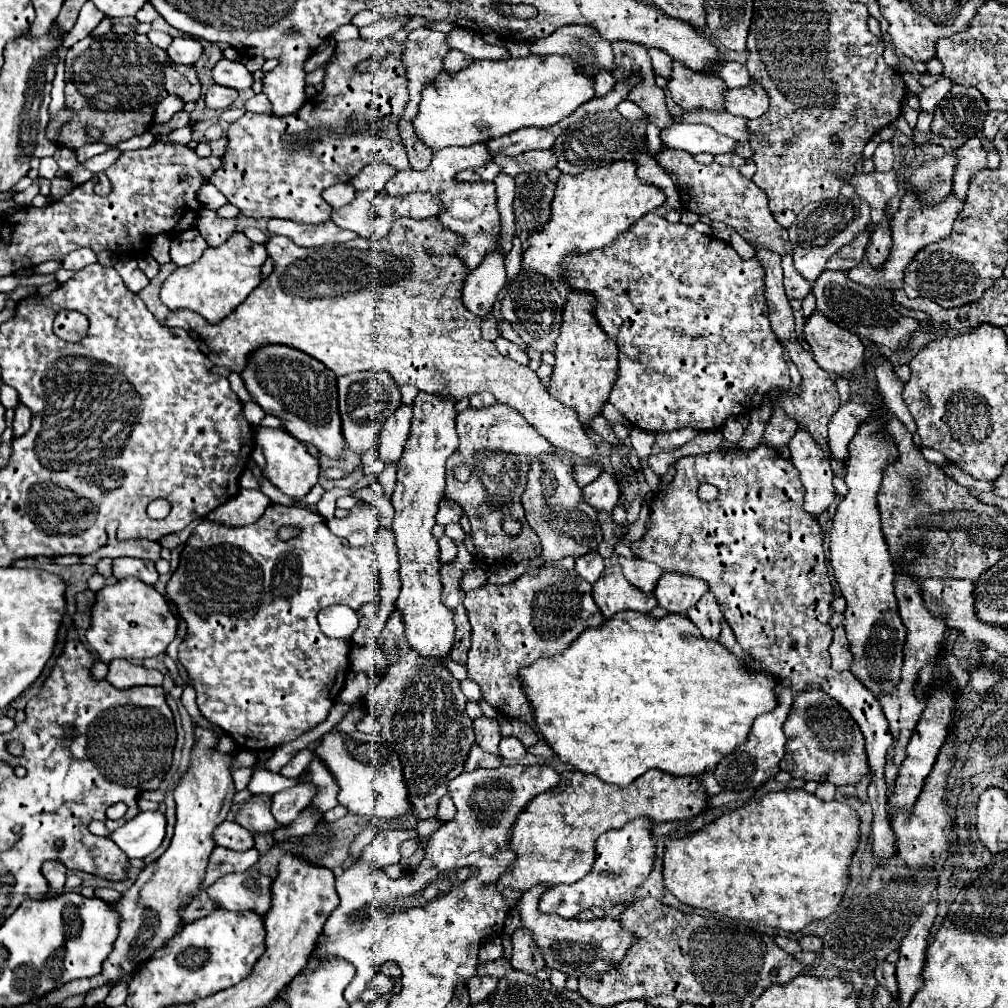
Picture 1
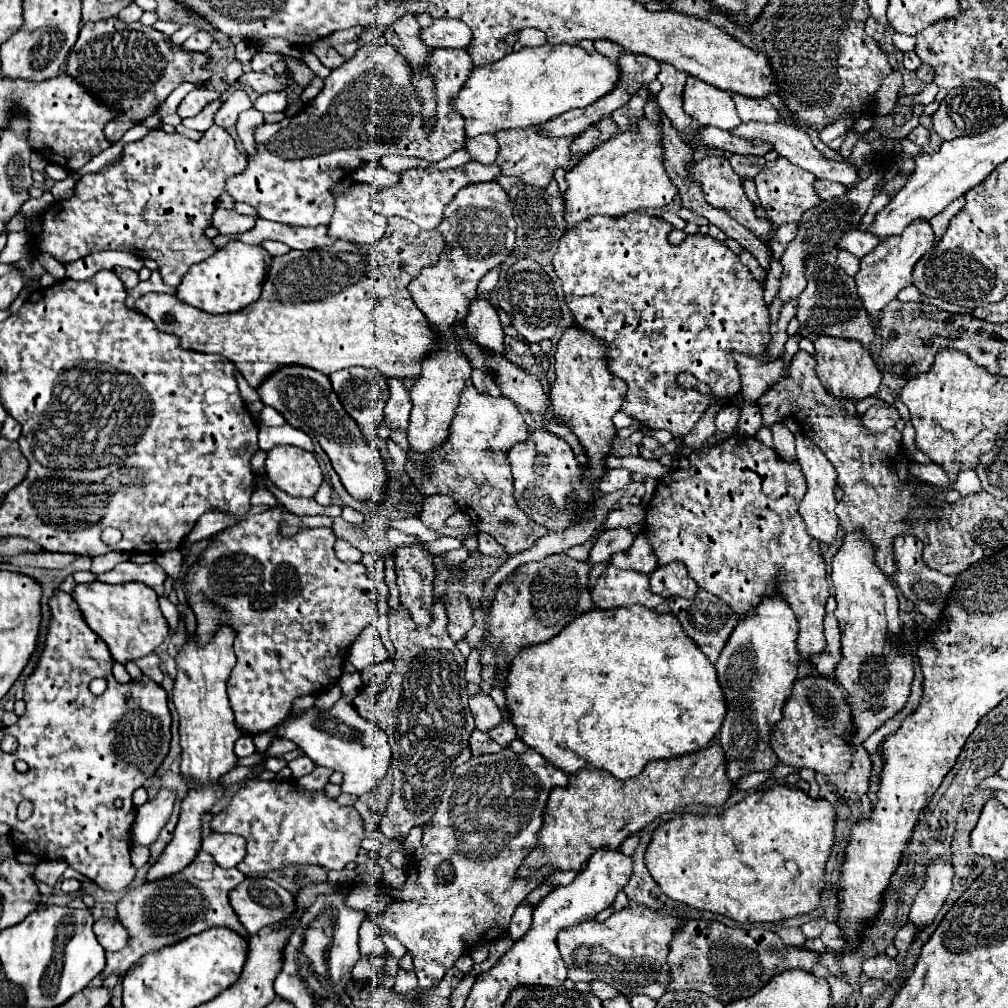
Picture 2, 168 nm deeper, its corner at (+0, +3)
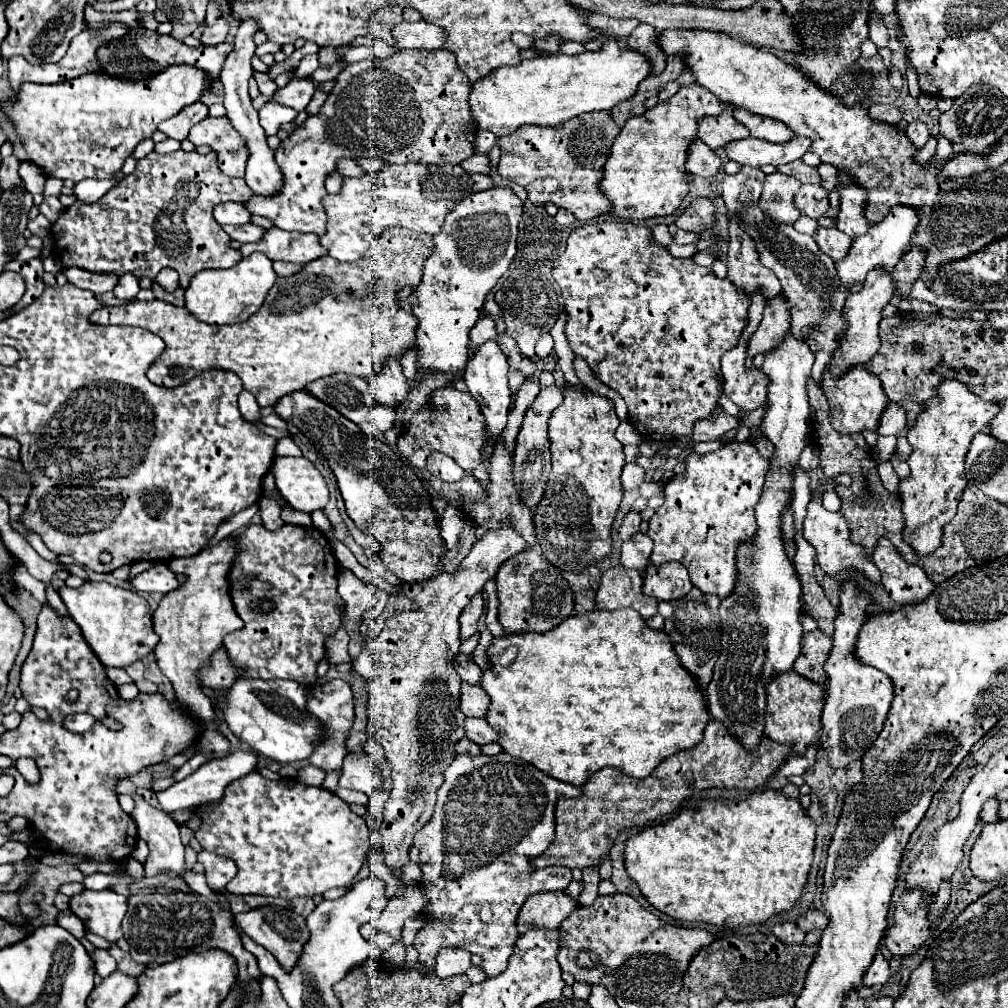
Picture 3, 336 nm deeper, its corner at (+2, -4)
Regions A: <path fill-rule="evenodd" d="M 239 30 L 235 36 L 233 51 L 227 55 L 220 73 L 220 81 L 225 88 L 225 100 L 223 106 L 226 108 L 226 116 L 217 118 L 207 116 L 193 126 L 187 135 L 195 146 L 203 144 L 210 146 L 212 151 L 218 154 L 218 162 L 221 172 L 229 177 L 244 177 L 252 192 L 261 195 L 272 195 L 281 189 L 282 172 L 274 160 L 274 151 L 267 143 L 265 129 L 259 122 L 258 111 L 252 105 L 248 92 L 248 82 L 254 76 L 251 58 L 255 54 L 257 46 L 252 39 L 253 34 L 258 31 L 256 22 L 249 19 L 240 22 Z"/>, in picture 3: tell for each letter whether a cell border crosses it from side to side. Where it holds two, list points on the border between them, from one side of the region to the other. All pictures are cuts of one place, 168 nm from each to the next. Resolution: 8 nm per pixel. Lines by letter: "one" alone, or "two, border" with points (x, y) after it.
A: two, border (226, 116), (229, 123), (244, 142), (247, 154), (244, 176)

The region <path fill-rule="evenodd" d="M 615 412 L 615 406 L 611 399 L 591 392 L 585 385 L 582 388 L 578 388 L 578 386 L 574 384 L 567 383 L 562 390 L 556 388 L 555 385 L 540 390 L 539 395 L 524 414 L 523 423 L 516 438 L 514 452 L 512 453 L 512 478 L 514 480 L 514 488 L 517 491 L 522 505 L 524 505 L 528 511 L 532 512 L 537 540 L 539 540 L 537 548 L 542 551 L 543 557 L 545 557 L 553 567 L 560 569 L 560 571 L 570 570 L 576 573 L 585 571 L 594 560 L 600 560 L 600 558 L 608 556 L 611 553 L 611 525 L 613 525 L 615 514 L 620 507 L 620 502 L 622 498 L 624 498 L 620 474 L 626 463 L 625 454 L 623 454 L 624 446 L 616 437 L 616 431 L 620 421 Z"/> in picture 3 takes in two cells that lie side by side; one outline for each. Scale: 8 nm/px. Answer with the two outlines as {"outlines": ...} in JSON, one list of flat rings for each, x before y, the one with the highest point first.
{"outlines":[[[567,383,562,388,563,402,553,410,549,420,550,453,552,468,547,479,544,498,532,513,537,540,537,548,553,567,560,571,582,572,594,560,608,556,612,549,611,525,624,498,620,474,625,466,623,444,617,440,616,431,620,424,611,399,591,392,585,385,578,388]],[[551,385,539,391,539,395,529,408,527,408,522,426,516,438,514,452,512,453,512,478,514,488,519,500,528,511,535,513,538,503,545,495,547,479,552,468,549,438,549,420,553,410,563,402,562,390]]]}

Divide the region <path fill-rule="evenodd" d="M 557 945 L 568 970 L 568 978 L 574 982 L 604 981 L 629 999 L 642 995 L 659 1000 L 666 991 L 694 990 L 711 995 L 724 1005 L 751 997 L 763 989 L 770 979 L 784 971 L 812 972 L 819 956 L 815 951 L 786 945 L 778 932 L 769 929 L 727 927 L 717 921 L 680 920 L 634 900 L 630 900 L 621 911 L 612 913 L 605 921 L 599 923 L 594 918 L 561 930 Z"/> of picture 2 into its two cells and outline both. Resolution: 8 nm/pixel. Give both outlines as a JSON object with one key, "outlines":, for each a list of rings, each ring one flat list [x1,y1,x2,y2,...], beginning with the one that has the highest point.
{"outlines":[[[630,900,626,907,621,911,612,913,611,917,605,921,599,923,594,918,561,930,558,933,557,945,570,980,572,979,574,982,604,981,619,991,619,994,623,994,629,999,642,995,653,1000,659,1000,666,993,667,986,671,982,667,954,675,932,681,926,682,920,678,917,672,917,663,911]],[[682,920,667,954,671,982,666,991,699,991,728,1005,737,999,751,997,784,971,812,972,818,956,815,951,786,945,778,932,769,929,743,929,727,927,717,921]]]}

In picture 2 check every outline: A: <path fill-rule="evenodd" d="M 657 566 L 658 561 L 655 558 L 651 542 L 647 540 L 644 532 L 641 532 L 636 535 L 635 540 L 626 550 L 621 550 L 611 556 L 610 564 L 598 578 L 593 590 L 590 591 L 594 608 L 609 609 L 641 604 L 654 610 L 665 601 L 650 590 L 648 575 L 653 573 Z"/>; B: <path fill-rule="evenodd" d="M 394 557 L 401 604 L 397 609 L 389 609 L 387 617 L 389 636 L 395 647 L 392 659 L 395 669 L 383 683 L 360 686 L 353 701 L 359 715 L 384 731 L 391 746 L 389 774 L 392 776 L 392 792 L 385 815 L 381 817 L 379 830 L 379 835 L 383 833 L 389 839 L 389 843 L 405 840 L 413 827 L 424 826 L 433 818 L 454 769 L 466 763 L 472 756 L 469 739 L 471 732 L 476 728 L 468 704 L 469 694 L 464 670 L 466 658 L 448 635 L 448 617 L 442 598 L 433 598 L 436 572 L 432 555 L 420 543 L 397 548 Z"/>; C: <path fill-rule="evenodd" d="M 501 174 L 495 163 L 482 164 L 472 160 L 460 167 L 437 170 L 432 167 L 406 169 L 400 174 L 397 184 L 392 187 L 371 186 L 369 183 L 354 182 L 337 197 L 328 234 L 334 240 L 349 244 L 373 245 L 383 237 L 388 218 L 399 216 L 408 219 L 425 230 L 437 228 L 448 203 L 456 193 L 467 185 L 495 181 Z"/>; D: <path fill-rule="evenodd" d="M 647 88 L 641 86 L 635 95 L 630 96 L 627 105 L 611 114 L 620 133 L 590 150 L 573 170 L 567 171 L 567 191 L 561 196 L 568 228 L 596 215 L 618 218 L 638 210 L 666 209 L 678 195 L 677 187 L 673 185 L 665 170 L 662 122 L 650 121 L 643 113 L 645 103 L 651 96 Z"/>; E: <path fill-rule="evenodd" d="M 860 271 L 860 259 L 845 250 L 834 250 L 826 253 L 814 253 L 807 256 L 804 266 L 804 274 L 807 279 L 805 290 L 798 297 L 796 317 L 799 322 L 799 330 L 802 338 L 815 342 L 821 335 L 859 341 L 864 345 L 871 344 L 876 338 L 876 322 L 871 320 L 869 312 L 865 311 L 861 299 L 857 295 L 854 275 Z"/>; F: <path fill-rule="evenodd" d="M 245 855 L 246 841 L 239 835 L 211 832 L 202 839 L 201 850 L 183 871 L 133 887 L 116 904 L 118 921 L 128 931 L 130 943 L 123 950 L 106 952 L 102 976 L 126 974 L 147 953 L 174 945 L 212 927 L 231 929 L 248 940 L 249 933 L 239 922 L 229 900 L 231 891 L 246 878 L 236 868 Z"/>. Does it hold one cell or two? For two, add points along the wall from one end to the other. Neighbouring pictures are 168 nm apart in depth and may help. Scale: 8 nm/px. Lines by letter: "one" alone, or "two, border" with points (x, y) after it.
A: two, border (610, 564), (615, 564), (619, 568), (642, 572), (647, 576)
B: two, border (434, 600), (430, 611), (431, 620), (425, 625), (414, 622), (409, 613), (400, 606)
C: one
D: two, border (643, 113), (637, 120), (633, 130), (620, 132)
E: two, border (838, 250), (836, 263), (853, 277)
F: two, border (201, 850), (205, 850), (220, 866), (235, 868)

